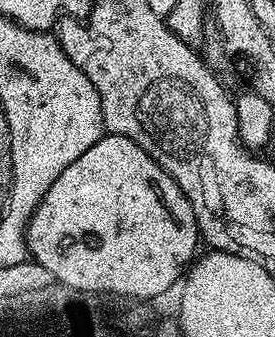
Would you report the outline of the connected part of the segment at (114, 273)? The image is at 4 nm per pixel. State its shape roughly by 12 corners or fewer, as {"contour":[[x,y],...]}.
{"contour":[[115,133],[60,171],[29,256],[80,292],[155,299],[194,208]]}

